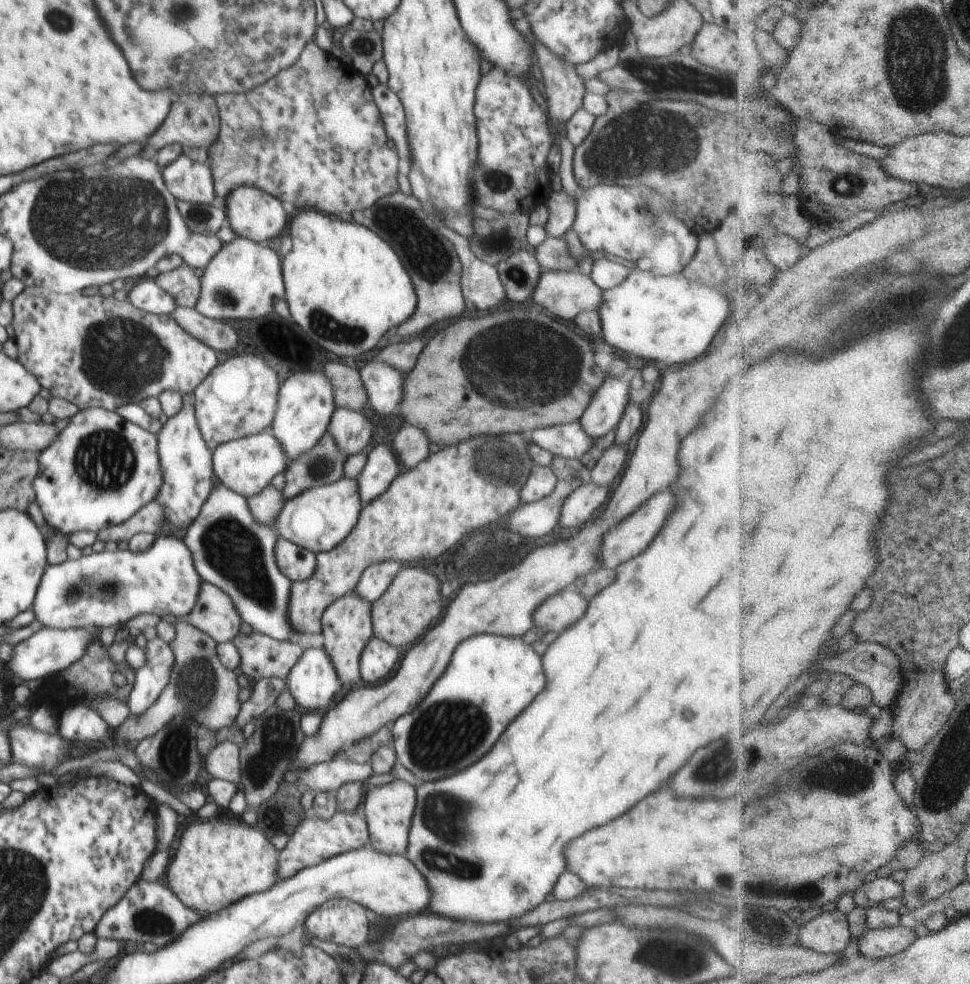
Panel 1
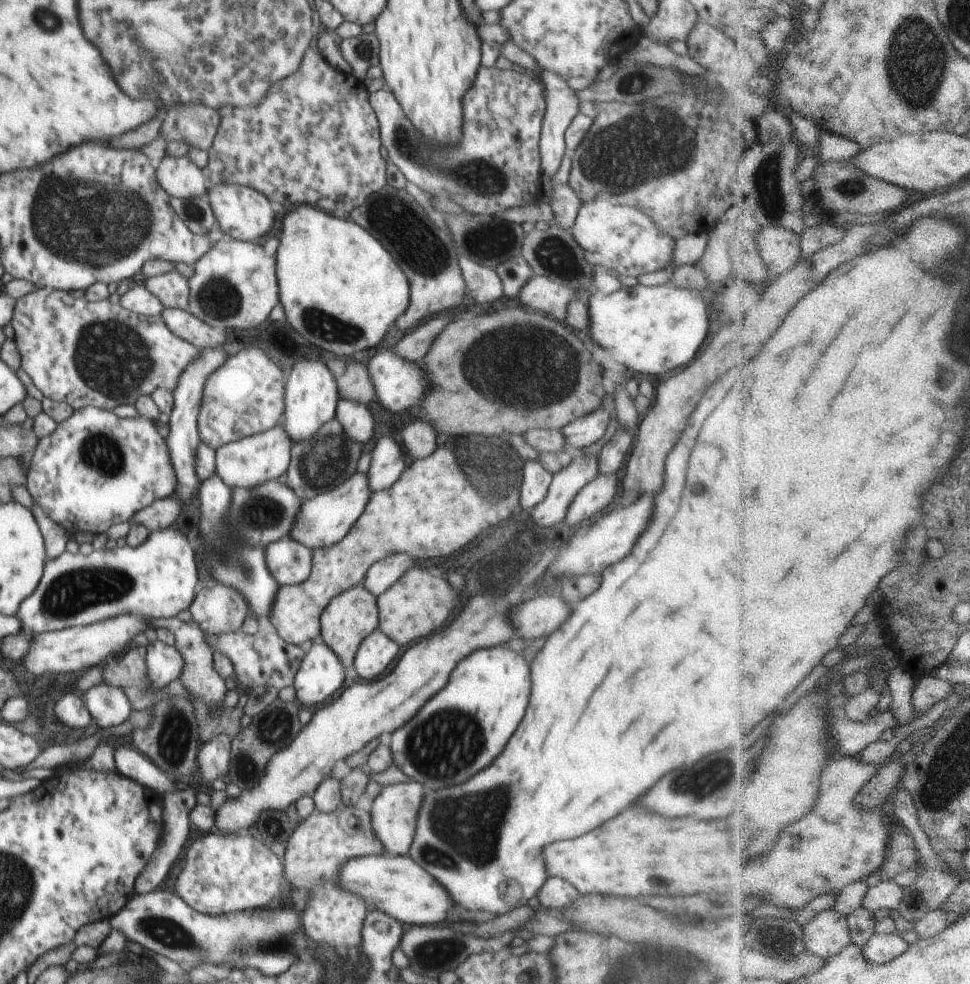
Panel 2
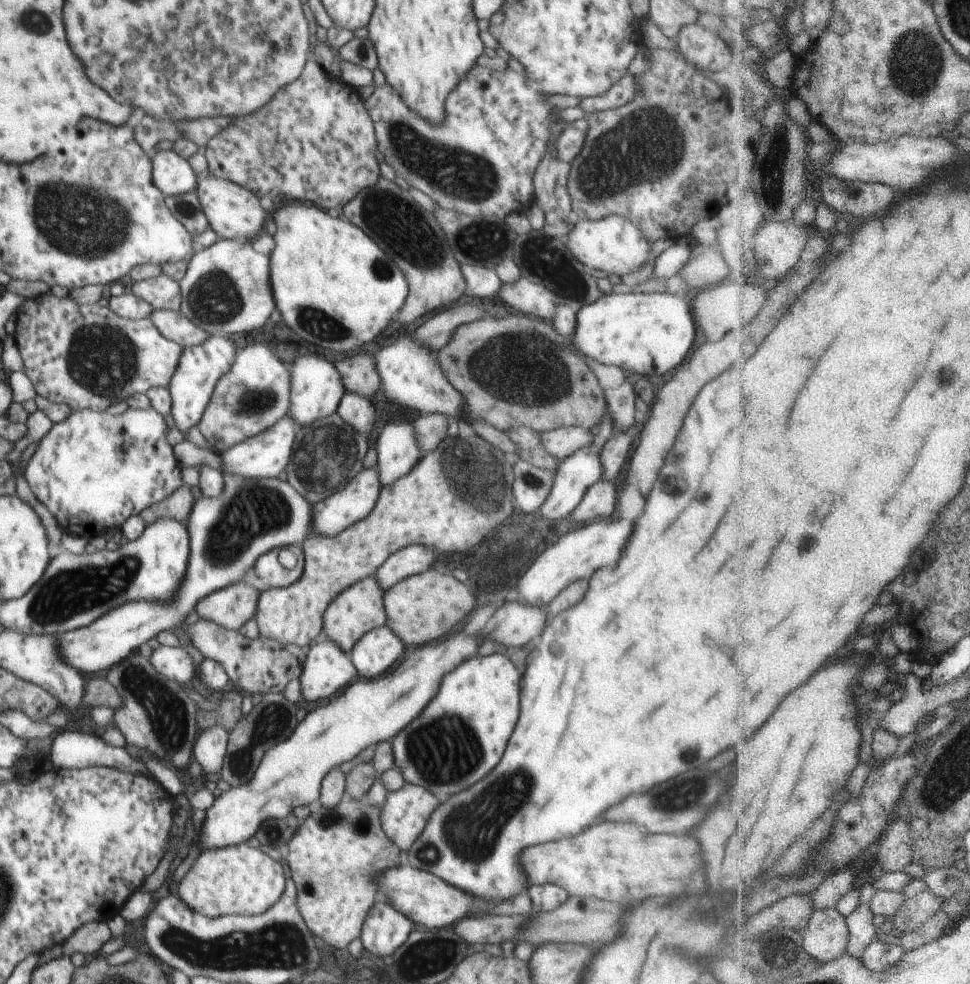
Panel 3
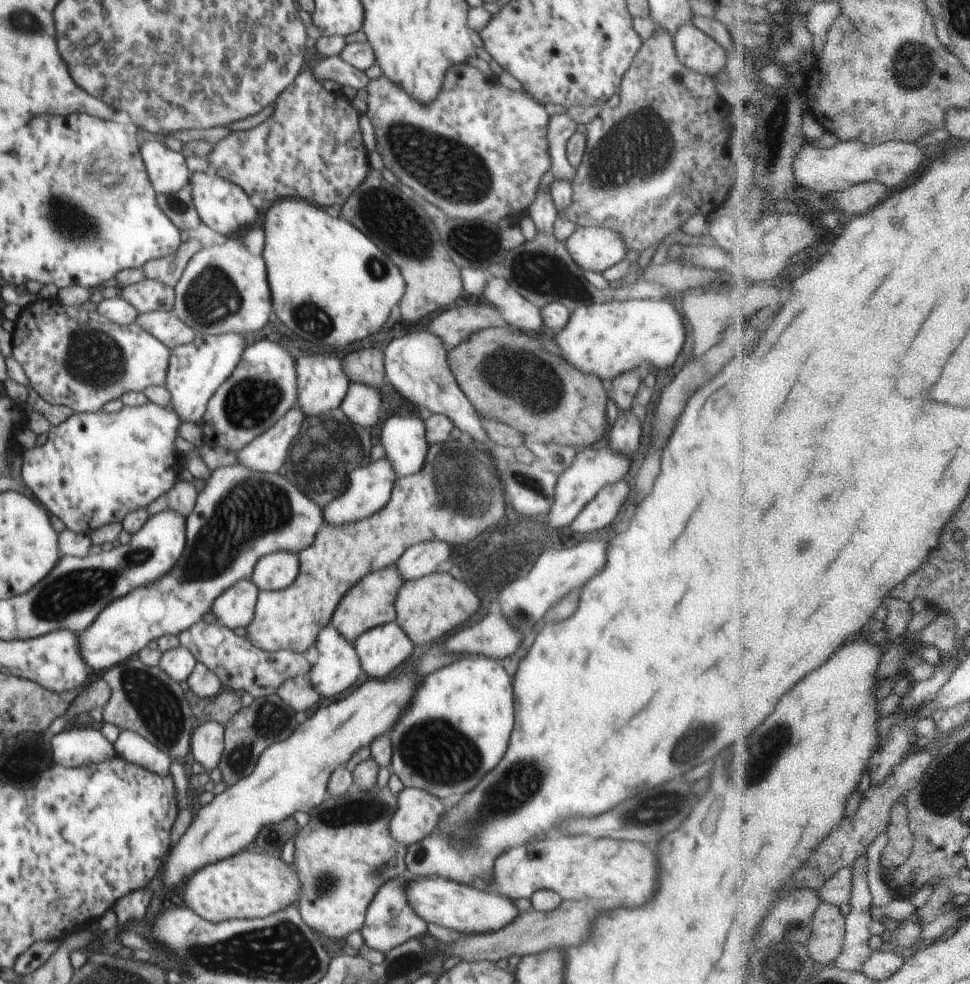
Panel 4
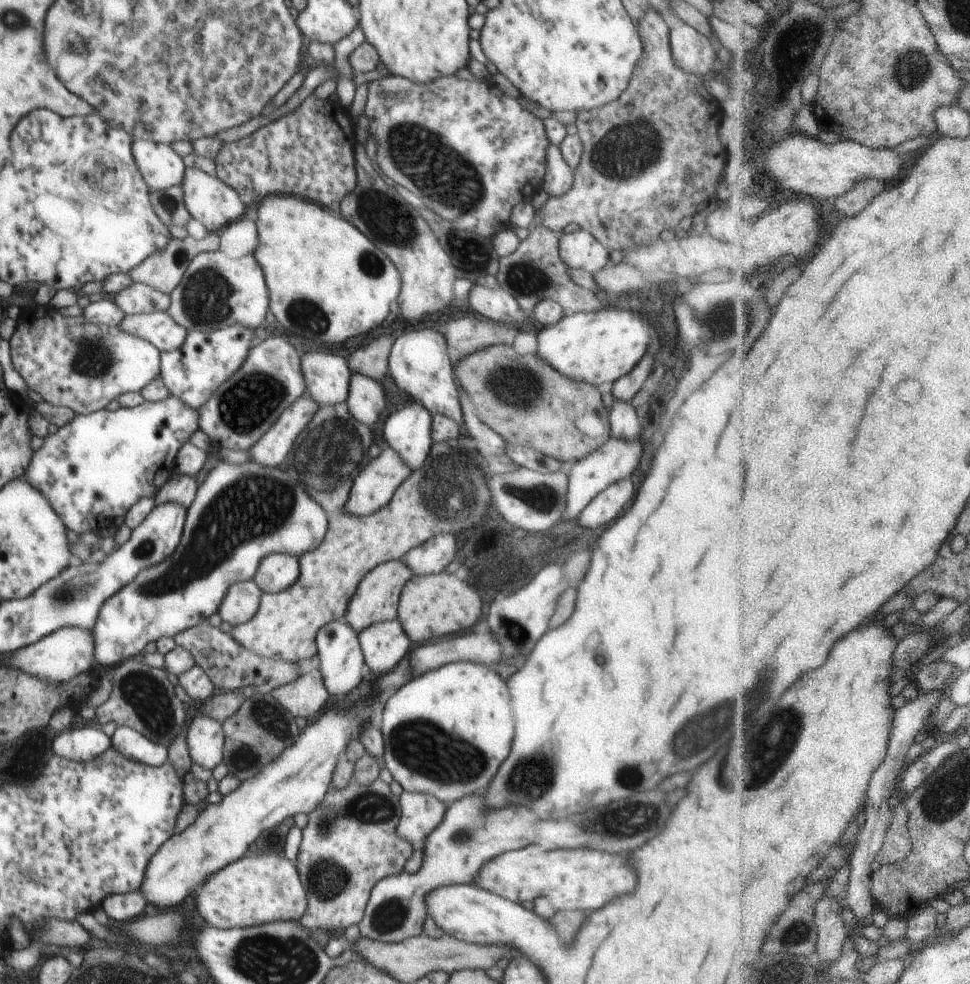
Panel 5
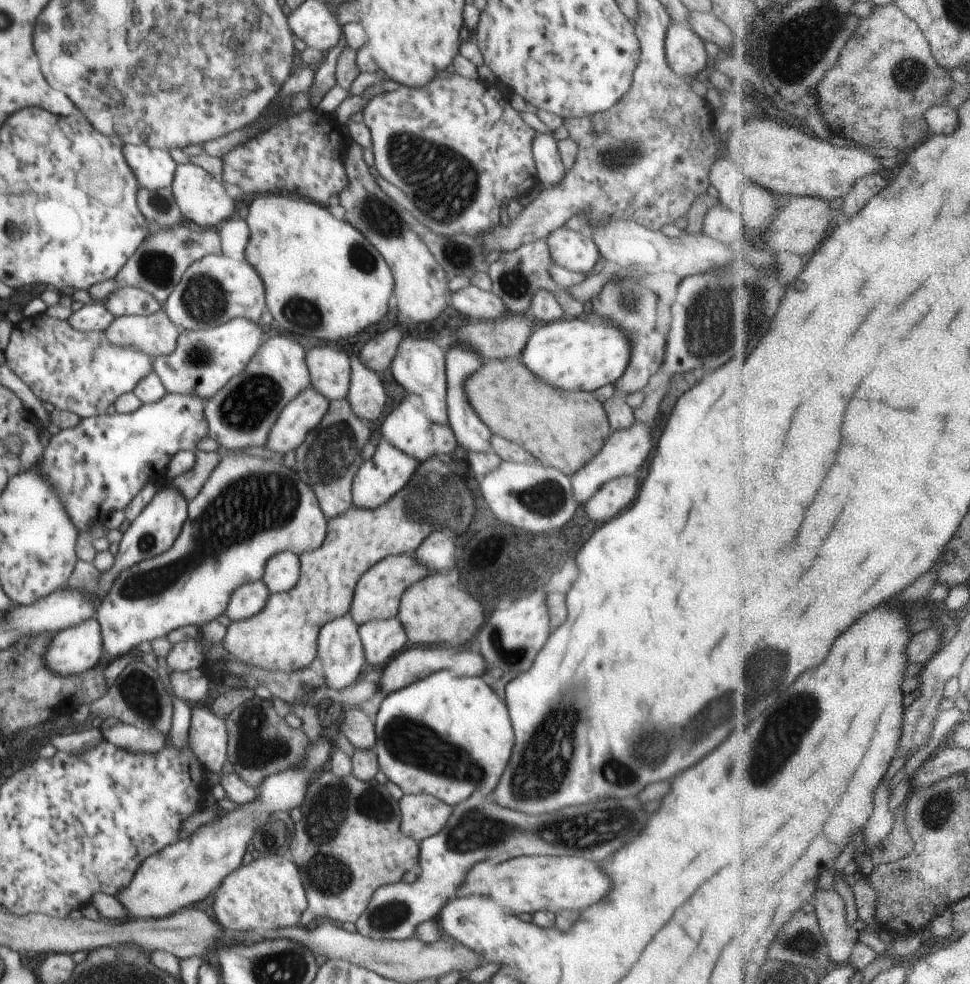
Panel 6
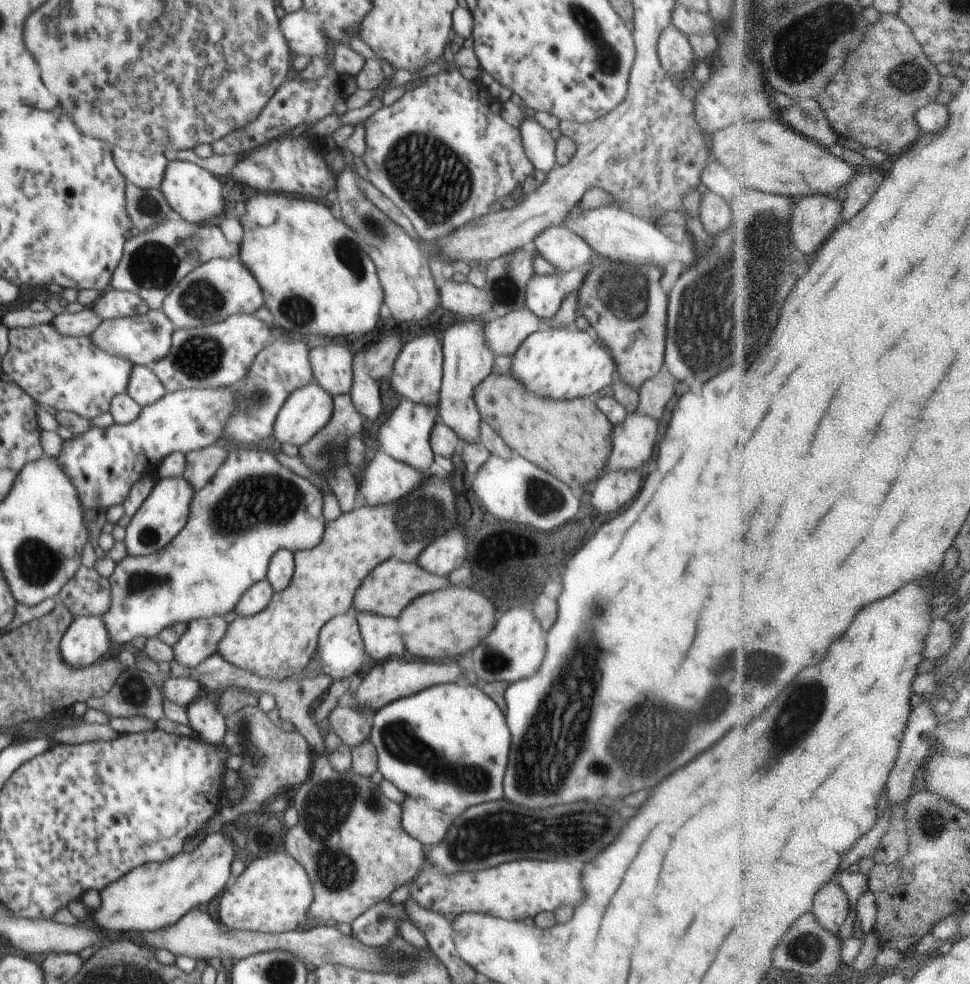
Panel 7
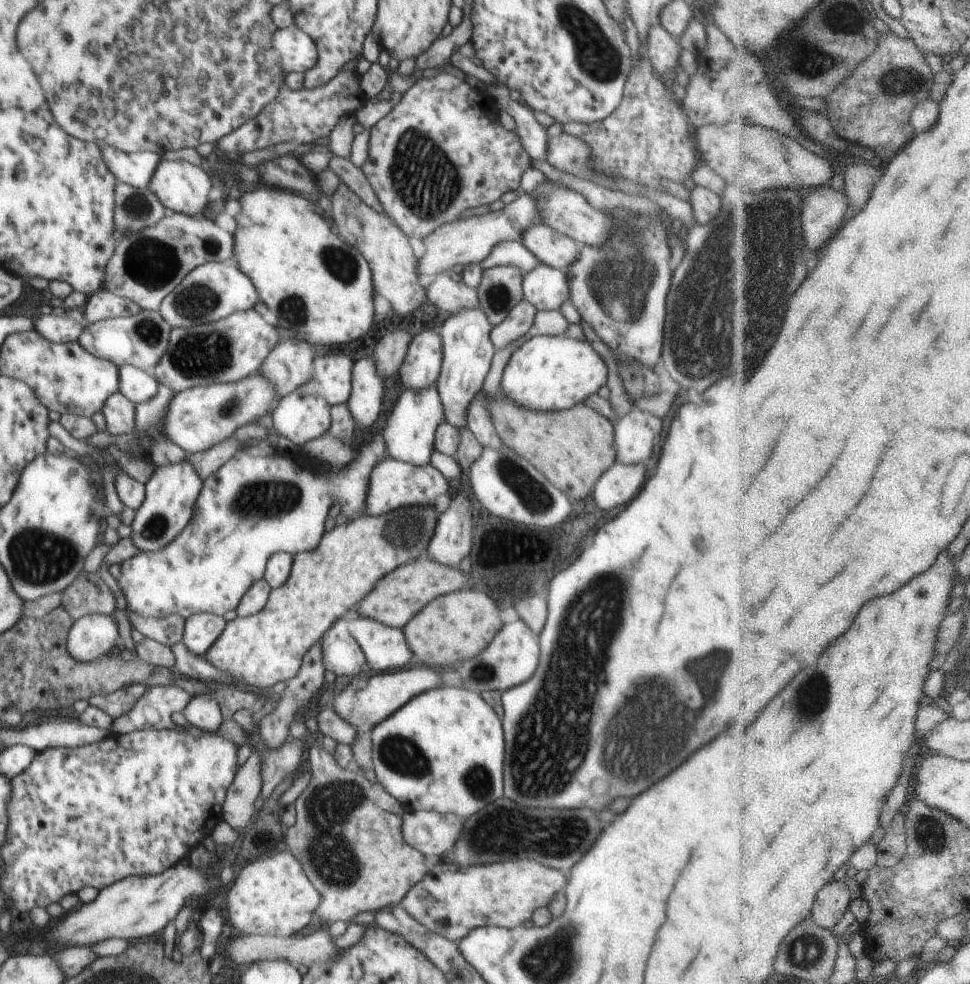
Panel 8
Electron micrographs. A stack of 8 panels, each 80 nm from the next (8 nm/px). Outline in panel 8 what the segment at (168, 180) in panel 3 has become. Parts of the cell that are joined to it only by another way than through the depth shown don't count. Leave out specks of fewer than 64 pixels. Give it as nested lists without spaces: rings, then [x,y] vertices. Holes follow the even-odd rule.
[[[102,148],[102,158],[106,160],[106,166],[112,170],[117,181],[138,189],[150,188],[152,176],[162,160],[160,155],[154,150],[140,150],[132,154]]]

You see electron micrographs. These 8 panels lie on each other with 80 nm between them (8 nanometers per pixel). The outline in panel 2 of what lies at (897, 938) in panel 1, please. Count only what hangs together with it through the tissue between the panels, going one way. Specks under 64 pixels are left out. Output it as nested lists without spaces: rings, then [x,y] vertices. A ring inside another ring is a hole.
[[[876,933],[864,947],[866,958],[874,964],[885,965],[906,954],[912,945],[894,935]]]

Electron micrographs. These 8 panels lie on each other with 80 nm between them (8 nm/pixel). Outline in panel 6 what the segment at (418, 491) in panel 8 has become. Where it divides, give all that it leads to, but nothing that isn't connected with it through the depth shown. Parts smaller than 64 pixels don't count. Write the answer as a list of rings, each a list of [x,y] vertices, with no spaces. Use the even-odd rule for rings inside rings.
[[[382,438],[370,460],[364,461],[353,478],[351,493],[355,507],[372,510],[386,504],[396,493],[406,488],[416,464],[407,454]]]

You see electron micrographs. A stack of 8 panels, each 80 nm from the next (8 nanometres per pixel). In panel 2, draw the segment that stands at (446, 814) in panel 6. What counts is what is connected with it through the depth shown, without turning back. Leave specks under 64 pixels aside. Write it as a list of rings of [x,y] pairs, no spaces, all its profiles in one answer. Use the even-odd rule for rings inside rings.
[[[416,781],[384,786],[372,805],[371,823],[386,854],[409,854],[426,788]]]

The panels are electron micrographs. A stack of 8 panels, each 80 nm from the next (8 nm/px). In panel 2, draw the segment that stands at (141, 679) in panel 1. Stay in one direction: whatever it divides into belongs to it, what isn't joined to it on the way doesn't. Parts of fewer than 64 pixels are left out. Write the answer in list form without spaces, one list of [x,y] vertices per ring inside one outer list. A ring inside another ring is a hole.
[[[154,641],[146,647],[146,670],[151,687],[162,687],[179,678],[185,667],[184,657],[176,647]]]

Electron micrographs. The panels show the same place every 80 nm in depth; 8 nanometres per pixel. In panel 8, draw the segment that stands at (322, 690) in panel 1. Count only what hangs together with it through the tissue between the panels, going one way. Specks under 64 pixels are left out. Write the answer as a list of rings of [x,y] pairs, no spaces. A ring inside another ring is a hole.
[[[350,618],[336,620],[320,641],[325,671],[333,678],[363,675],[367,662],[358,640],[350,631]]]

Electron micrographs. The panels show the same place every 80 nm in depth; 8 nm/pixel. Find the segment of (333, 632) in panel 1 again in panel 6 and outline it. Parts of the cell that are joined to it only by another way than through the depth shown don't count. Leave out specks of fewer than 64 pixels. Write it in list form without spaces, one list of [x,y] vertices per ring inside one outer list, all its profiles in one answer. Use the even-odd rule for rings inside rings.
[[[392,555],[382,559],[369,568],[357,582],[351,615],[360,626],[369,620],[391,619],[397,616],[402,595],[414,584],[414,566],[410,564],[410,555]]]

